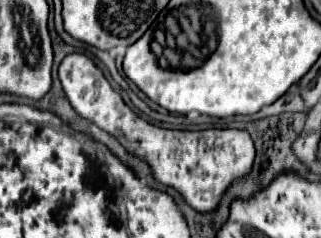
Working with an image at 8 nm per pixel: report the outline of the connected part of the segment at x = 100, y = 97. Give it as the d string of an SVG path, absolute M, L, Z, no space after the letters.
M85 54L65 56L59 66L59 80L63 84L69 104L81 118L115 136L127 152L139 156L143 162L149 164L153 178L159 184L175 188L183 196L183 200L197 212L217 210L227 188L233 182L249 176L253 170L255 148L251 136L245 130L211 128L189 132L151 126L121 100L121 96L111 88L103 72Z

